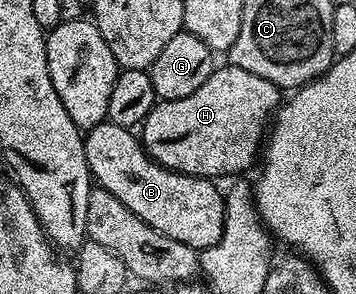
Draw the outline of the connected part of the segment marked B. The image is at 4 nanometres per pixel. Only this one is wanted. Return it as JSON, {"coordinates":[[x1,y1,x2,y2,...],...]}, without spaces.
{"coordinates":[[103,122,85,133,86,157,90,167,93,183,102,187,110,194,116,194,136,218,140,218,152,230,172,238,176,242,184,242,184,246,192,246,199,250,208,246,216,246,220,242,220,234,224,230,226,218,226,202,223,189,217,188,213,179,204,176,189,176,183,172,174,172,170,168,160,166,146,153,142,141,131,129]]}

